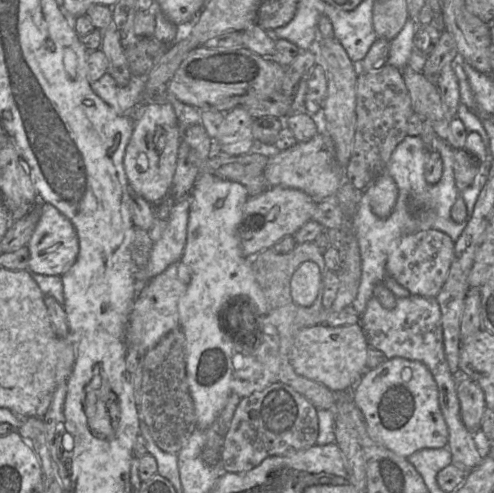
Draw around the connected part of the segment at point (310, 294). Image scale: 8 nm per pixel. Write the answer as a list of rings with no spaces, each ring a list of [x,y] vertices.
[[[303,262],[295,271],[291,280],[291,296],[301,306],[312,305],[322,285],[322,271],[312,262]]]

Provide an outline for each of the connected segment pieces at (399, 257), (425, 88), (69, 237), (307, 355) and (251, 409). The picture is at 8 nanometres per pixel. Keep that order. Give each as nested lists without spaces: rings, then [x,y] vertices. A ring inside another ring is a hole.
[[[424,230],[403,236],[389,253],[386,271],[412,295],[436,297],[444,285],[455,255],[455,241],[446,233]]]
[[[406,66],[401,72],[413,112],[419,115],[424,123],[430,124],[436,136],[446,142],[451,118],[447,116],[440,93],[422,72],[415,71],[410,66]]]
[[[40,203],[40,217],[27,244],[29,249],[28,271],[32,274],[62,276],[74,264],[79,253],[79,240],[71,221],[56,207]]]
[[[327,324],[302,328],[295,336],[290,360],[301,376],[317,381],[335,393],[352,390],[367,368],[369,349],[360,324],[331,327]]]
[[[278,381],[241,398],[224,436],[221,463],[226,472],[246,472],[267,457],[286,455],[317,444],[318,434],[315,406],[292,387]]]

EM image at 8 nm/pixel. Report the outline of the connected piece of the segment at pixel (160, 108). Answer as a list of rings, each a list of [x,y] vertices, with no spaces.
[[[168,102],[149,103],[135,120],[131,139],[124,155],[124,169],[133,193],[150,203],[159,202],[169,194],[176,170],[182,130],[173,106]]]

